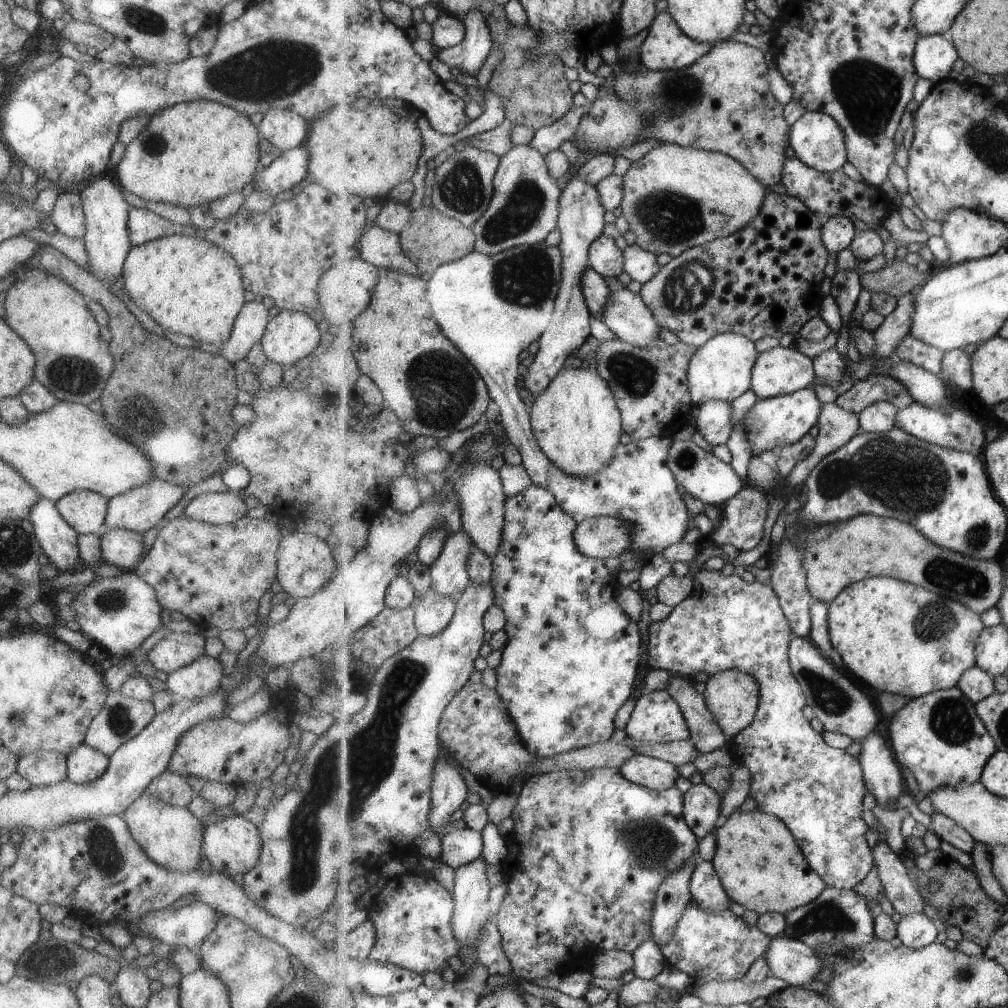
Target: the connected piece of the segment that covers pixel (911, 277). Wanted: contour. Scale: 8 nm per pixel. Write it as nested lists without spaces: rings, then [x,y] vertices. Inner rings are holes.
[[[894,260],[881,270],[862,275],[862,285],[873,293],[889,293],[900,299],[916,286],[929,280],[928,273],[922,273],[915,266],[902,260]]]

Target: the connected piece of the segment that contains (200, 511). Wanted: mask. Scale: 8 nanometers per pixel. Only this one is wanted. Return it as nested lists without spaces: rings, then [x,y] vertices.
[[[237,492],[200,494],[183,506],[182,514],[210,525],[231,524],[246,514],[247,507]]]

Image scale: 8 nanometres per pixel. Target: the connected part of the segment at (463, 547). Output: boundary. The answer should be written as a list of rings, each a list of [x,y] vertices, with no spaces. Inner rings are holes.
[[[465,529],[451,533],[446,538],[442,555],[430,568],[431,589],[456,598],[463,594],[472,582],[468,564],[474,546],[474,540]]]

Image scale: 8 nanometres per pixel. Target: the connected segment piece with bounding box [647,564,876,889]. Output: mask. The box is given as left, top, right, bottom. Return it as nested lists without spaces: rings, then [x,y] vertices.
[[[704,564],[693,578],[693,594],[680,602],[663,622],[654,622],[650,626],[647,646],[649,668],[690,678],[699,672],[705,672],[710,677],[727,669],[739,669],[758,680],[762,694],[755,720],[733,739],[737,760],[745,763],[753,775],[750,796],[757,802],[759,810],[783,819],[802,845],[809,864],[829,887],[855,888],[876,866],[874,849],[867,844],[870,826],[861,816],[863,800],[868,792],[862,762],[858,756],[847,754],[845,749],[829,746],[823,740],[823,732],[813,730],[811,722],[803,714],[803,706],[808,705],[808,700],[802,684],[794,675],[789,656],[794,630],[778,593],[770,583],[748,583],[737,574],[726,577],[721,570],[708,570]]]

